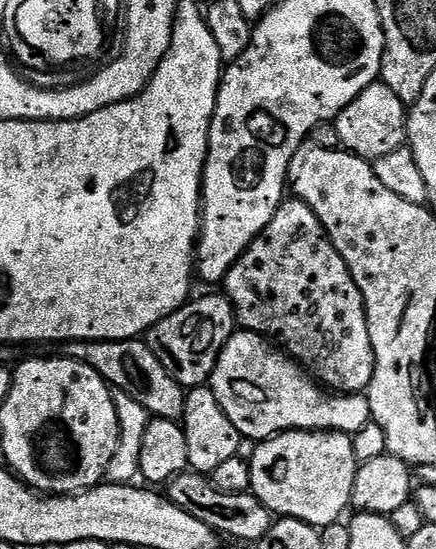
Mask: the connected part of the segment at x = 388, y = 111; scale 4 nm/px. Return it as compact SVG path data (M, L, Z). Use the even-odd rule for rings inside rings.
M379 81L361 91L333 122L336 125L336 133L340 133L340 141L345 150L364 160L373 161L395 149L407 146L407 114L407 104L402 103L400 97L396 97L396 93L392 93L386 83Z

